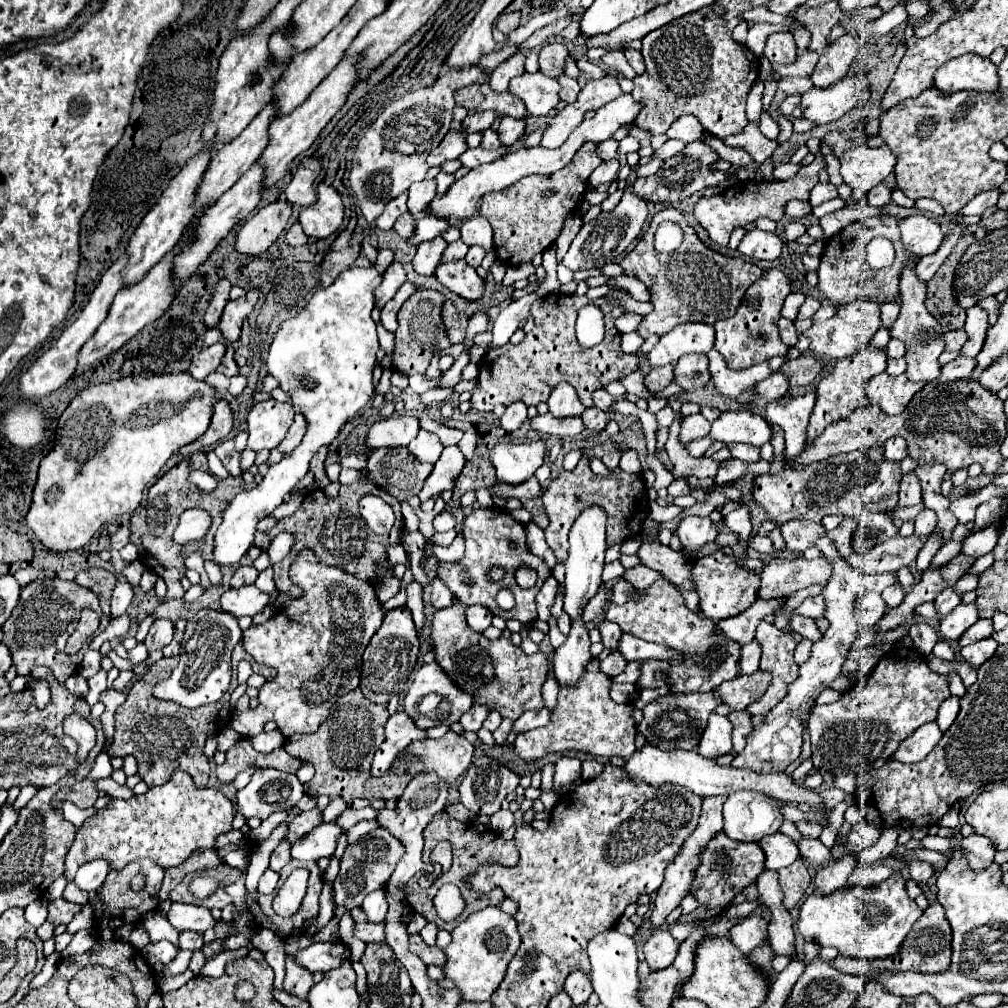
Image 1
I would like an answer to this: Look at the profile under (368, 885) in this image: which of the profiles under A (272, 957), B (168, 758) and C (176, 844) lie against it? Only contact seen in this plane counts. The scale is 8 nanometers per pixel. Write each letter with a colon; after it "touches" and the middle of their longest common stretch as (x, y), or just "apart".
A: touches (283, 947)
B: apart
C: apart

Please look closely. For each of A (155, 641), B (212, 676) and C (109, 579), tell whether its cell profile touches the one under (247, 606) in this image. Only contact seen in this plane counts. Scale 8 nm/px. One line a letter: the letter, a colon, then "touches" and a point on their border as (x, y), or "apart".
A: apart
B: touches (230, 613)
C: apart

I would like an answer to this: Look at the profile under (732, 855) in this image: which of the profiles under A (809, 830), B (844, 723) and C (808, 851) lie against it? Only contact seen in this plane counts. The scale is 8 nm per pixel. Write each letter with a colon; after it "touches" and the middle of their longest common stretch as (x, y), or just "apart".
A: apart
B: apart
C: apart

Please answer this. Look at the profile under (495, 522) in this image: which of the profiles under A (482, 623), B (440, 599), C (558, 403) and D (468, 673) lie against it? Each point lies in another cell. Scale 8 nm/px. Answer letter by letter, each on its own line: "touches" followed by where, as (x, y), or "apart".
A: touches (483, 605)
B: touches (447, 587)
C: apart
D: touches (462, 603)

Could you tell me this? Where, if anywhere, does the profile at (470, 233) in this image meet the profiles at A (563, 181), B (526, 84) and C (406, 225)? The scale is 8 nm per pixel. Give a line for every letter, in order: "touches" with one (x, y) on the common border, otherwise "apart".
A: touches (491, 228)
B: apart
C: apart

